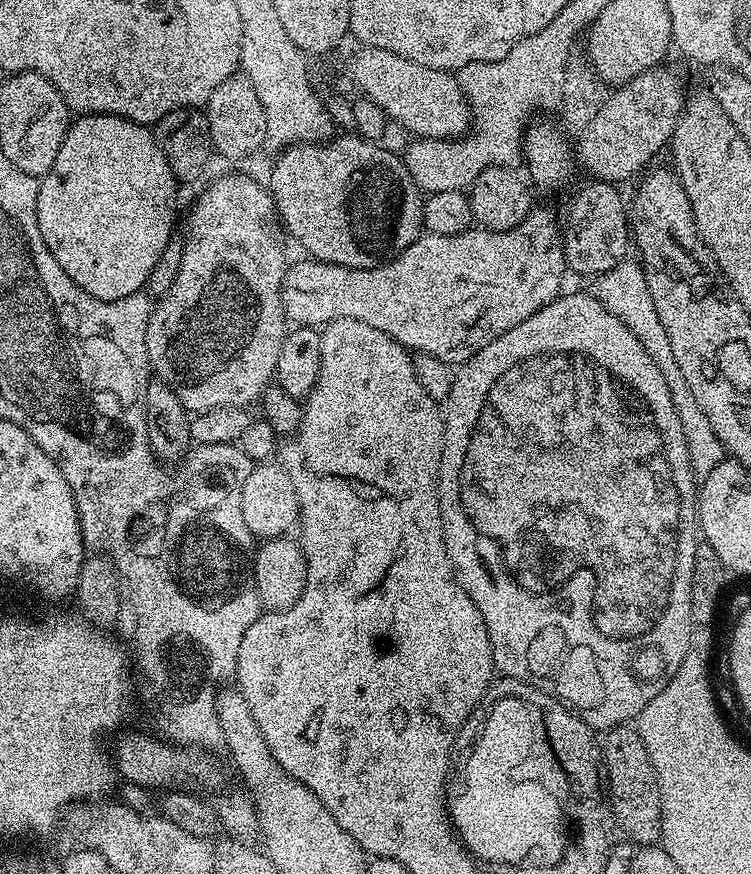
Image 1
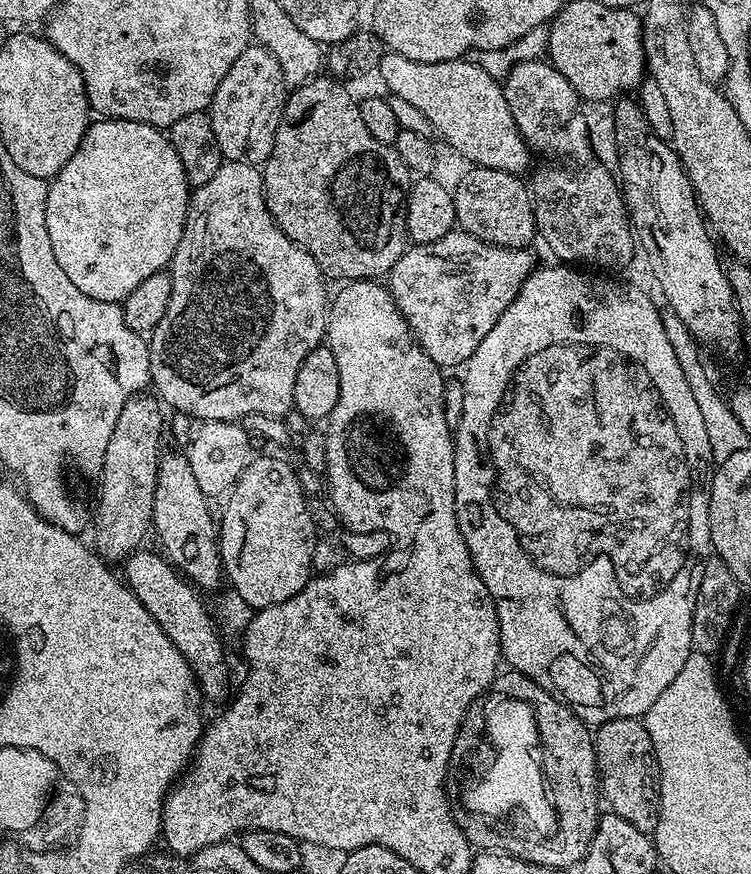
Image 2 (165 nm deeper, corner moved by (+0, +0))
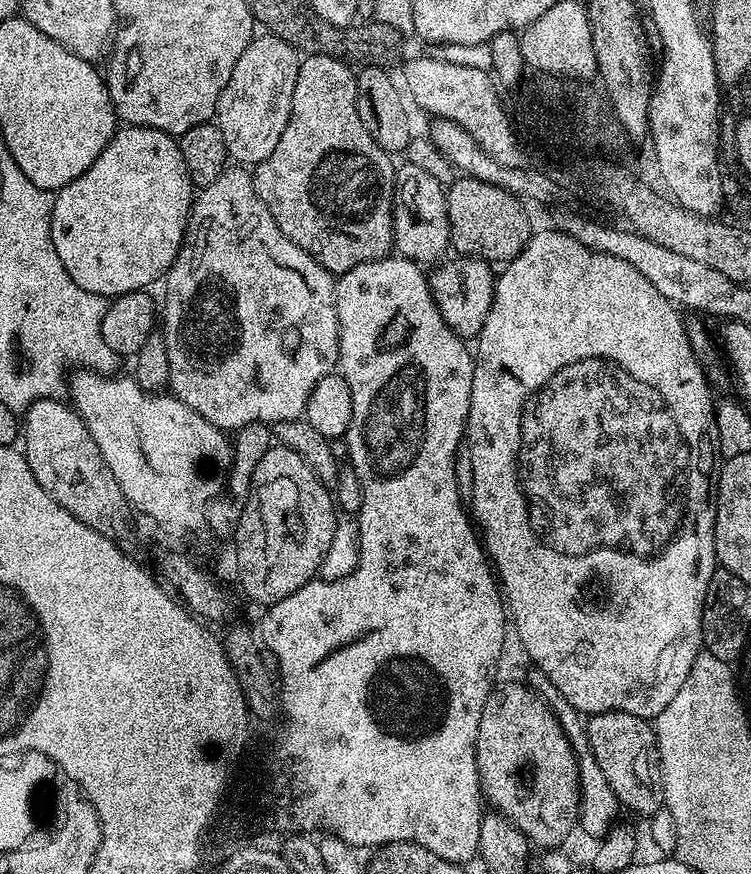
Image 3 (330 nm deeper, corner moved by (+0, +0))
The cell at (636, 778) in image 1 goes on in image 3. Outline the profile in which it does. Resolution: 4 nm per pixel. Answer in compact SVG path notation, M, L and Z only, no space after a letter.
M603 712L587 717L586 727L588 746L594 758L598 758L598 766L602 766L602 774L606 774L606 782L610 782L616 801L644 818L653 816L664 803L655 727L642 717L625 712Z

